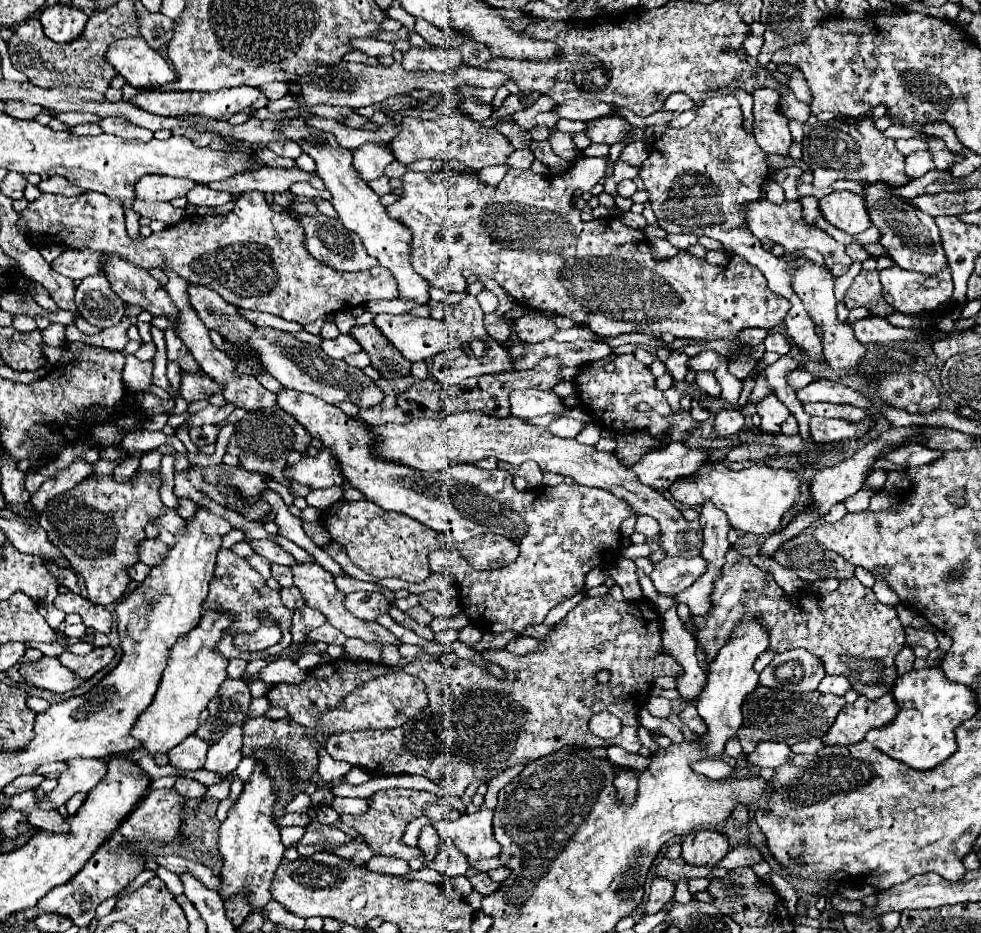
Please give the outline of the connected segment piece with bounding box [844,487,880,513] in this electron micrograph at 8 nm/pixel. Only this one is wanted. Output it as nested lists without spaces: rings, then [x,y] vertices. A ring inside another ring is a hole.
[[[864,487],[864,489],[860,489],[858,493],[854,493],[852,497],[848,497],[846,501],[844,501],[844,505],[846,505],[846,509],[848,509],[848,513],[856,513],[856,511],[866,511],[868,509],[868,505],[870,505],[870,497],[874,495],[874,493],[878,493],[880,489],[868,489],[868,487]]]

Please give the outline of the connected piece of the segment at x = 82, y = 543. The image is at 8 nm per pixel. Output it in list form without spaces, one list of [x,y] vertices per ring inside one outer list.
[[[134,471],[130,483],[118,483],[112,475],[90,475],[74,489],[52,497],[38,517],[50,541],[84,577],[92,603],[114,605],[128,591],[132,583],[128,569],[138,563],[138,545],[146,539],[144,527],[164,513],[160,487],[160,471]]]

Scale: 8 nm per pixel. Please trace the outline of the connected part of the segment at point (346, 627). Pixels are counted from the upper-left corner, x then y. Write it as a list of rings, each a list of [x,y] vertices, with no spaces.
[[[298,563],[298,565],[292,567],[292,573],[294,573],[294,585],[302,591],[304,599],[306,599],[306,605],[322,611],[322,613],[328,617],[328,621],[330,621],[336,629],[340,629],[346,637],[356,637],[356,639],[362,639],[362,641],[368,641],[368,643],[376,643],[376,645],[380,645],[380,647],[386,647],[386,645],[400,647],[400,645],[402,645],[386,627],[378,625],[376,621],[362,621],[362,619],[356,619],[352,613],[348,613],[348,611],[344,609],[344,605],[342,605],[344,593],[340,593],[340,591],[336,589],[334,577],[332,577],[328,571],[324,571],[318,563],[312,563],[312,565],[310,565],[310,563]]]

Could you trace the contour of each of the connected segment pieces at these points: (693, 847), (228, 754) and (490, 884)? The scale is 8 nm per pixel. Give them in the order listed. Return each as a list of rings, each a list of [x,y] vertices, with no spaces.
[[[692,831],[682,841],[682,859],[698,867],[716,867],[728,851],[728,839],[716,831]]]
[[[232,725],[226,735],[208,749],[208,759],[204,769],[220,773],[222,777],[238,767],[242,761],[242,725]]]
[[[470,869],[470,871],[466,873],[466,877],[470,879],[474,891],[478,891],[478,893],[484,895],[484,897],[490,895],[490,893],[496,893],[496,889],[498,889],[498,885],[500,885],[500,883],[492,881],[492,879],[488,877],[488,873],[478,871],[478,869]]]

